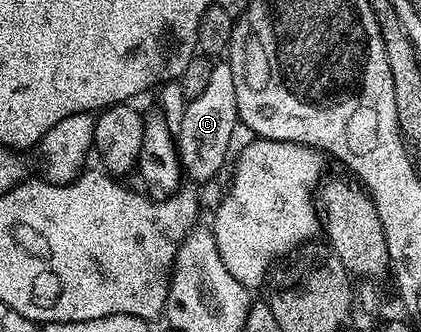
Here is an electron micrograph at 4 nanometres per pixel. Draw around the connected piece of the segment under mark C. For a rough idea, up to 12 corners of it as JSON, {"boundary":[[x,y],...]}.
{"boundary":[[230,62],[177,124],[188,176],[211,179],[227,163],[239,123]]}

